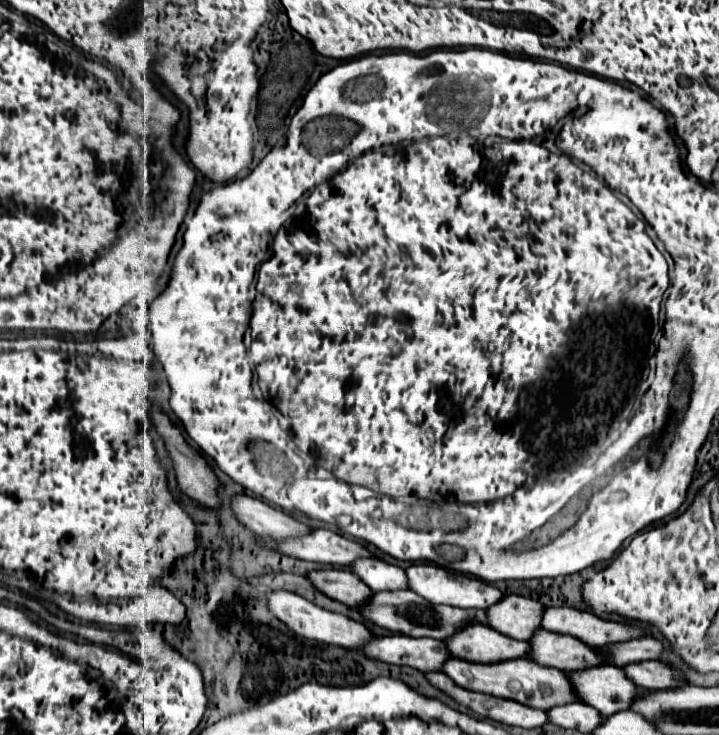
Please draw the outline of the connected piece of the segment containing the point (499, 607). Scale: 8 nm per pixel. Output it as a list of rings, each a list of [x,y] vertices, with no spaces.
[[[503,596],[497,604],[485,610],[487,624],[515,640],[529,640],[529,636],[539,628],[543,606],[537,600],[523,596]]]

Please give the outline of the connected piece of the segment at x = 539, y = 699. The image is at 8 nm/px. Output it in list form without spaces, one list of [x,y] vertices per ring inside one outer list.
[[[447,658],[447,662],[443,662],[441,670],[447,676],[451,676],[451,680],[457,686],[463,686],[473,692],[509,698],[509,700],[515,700],[529,708],[549,710],[553,706],[561,706],[561,704],[579,700],[573,694],[573,686],[567,678],[567,672],[539,666],[527,658],[515,658],[515,660],[505,660],[505,662],[495,662],[495,664],[475,664],[475,662],[467,662],[467,660],[459,660],[459,658]]]

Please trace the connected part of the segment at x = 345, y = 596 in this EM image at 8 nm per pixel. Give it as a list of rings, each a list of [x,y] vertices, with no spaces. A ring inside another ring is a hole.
[[[311,570],[307,578],[319,592],[351,608],[365,604],[371,596],[371,588],[349,570]]]

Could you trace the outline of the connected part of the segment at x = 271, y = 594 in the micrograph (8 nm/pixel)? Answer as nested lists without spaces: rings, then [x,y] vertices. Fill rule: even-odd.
[[[265,590],[265,596],[267,596],[269,612],[277,620],[287,624],[287,628],[291,632],[295,632],[297,636],[317,640],[317,642],[325,642],[325,644],[337,644],[337,646],[343,646],[343,648],[349,648],[349,650],[361,648],[361,644],[371,638],[371,632],[361,622],[355,622],[355,620],[351,620],[343,614],[323,610],[317,604],[305,600],[299,594],[293,594],[293,592],[287,592],[287,590]]]

